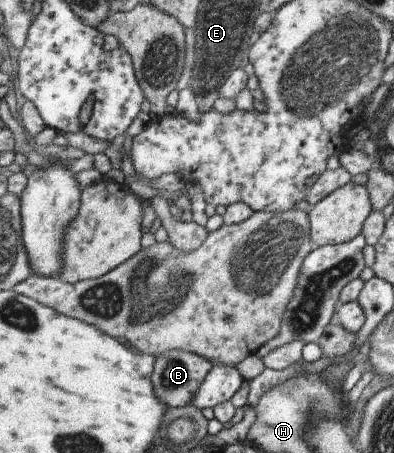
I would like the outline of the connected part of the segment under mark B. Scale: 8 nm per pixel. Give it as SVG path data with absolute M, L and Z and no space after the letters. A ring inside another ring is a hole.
M171 349L157 355L151 372L151 384L159 397L169 407L188 404L210 370L210 363L194 353Z

